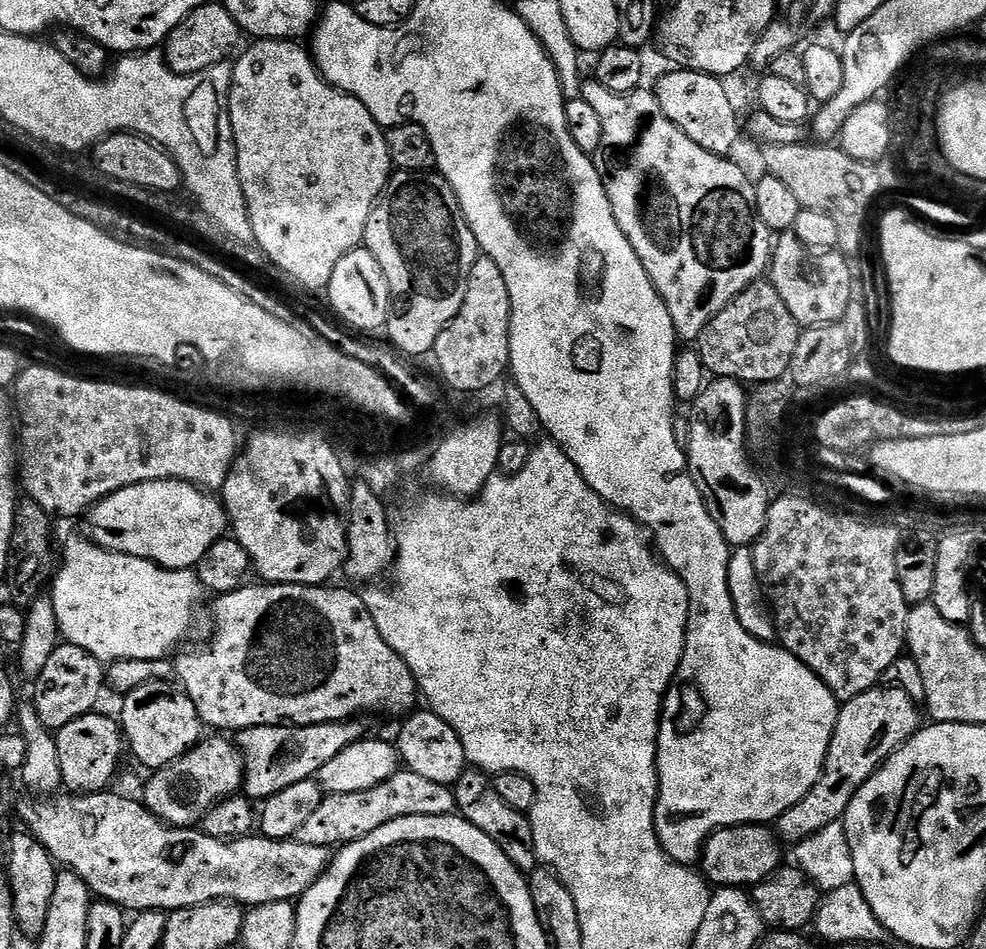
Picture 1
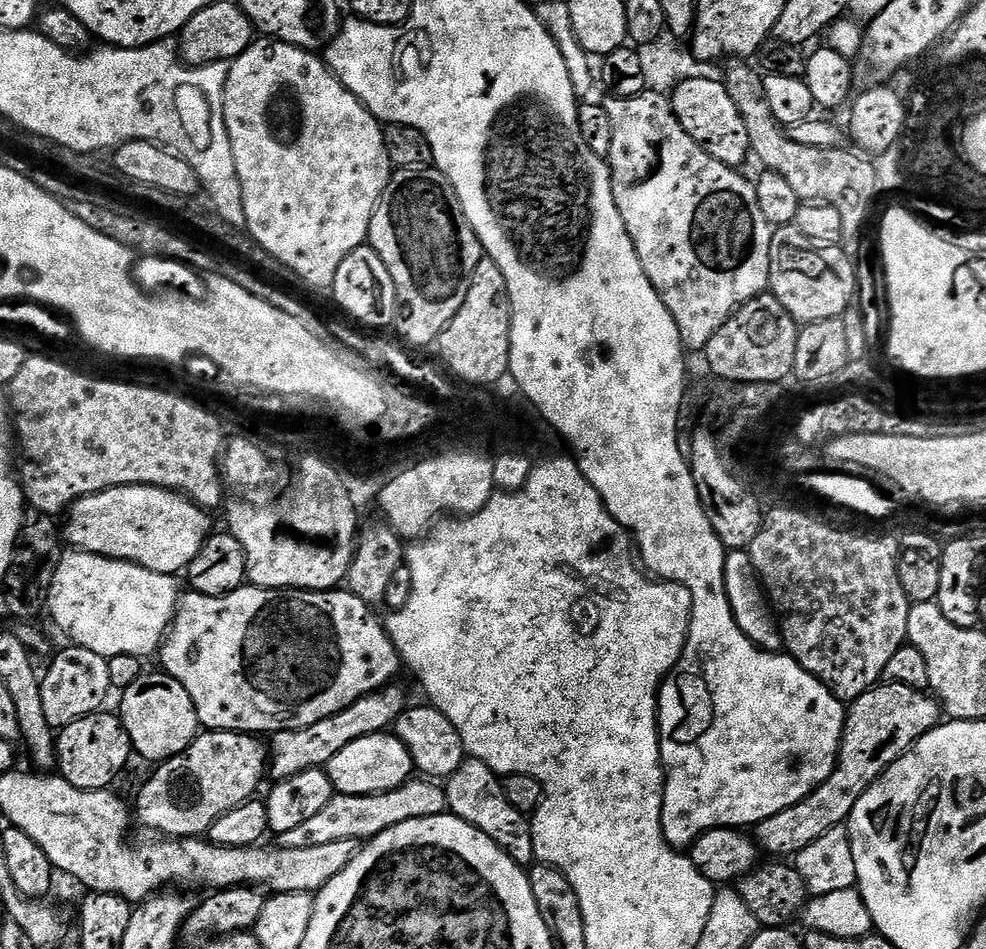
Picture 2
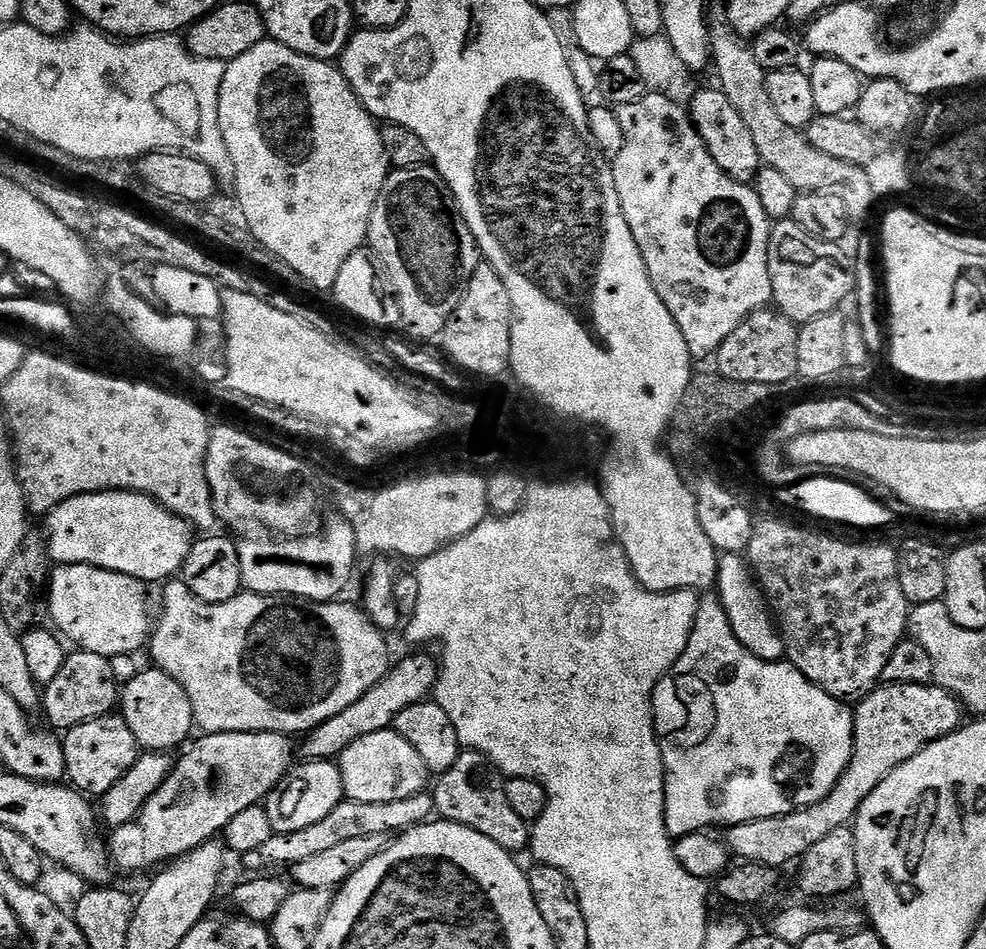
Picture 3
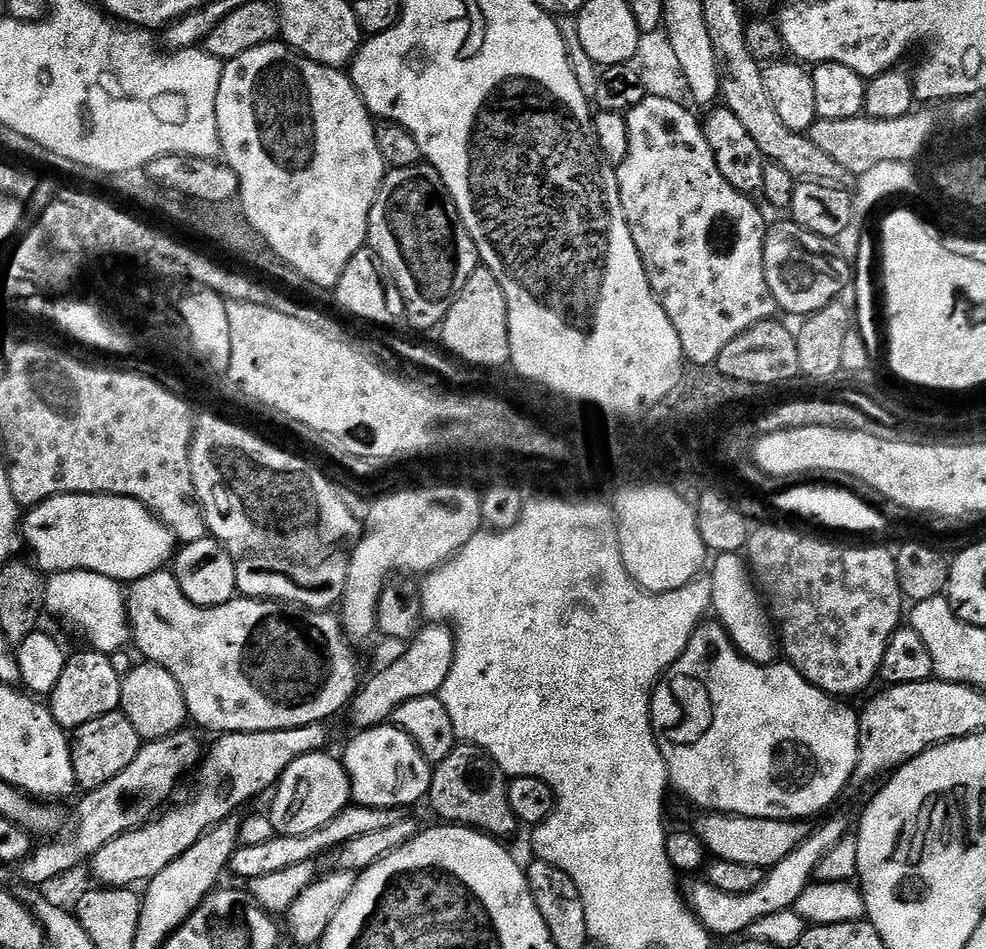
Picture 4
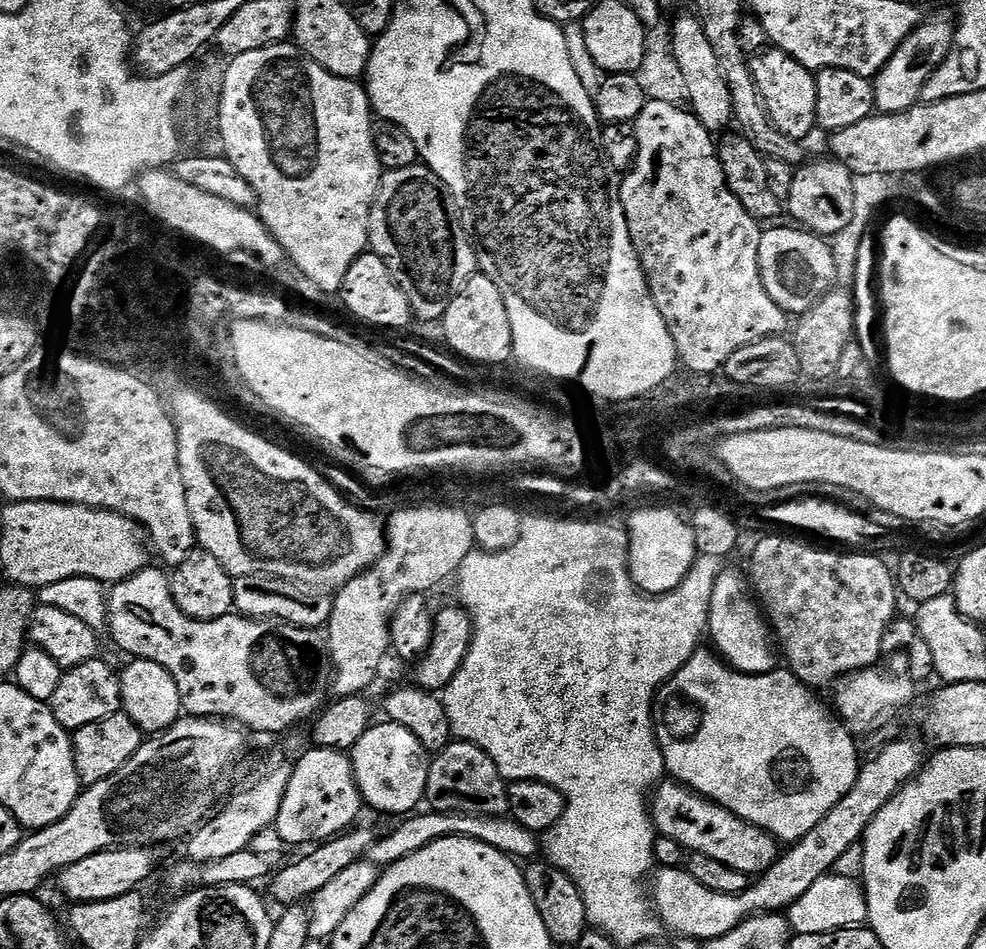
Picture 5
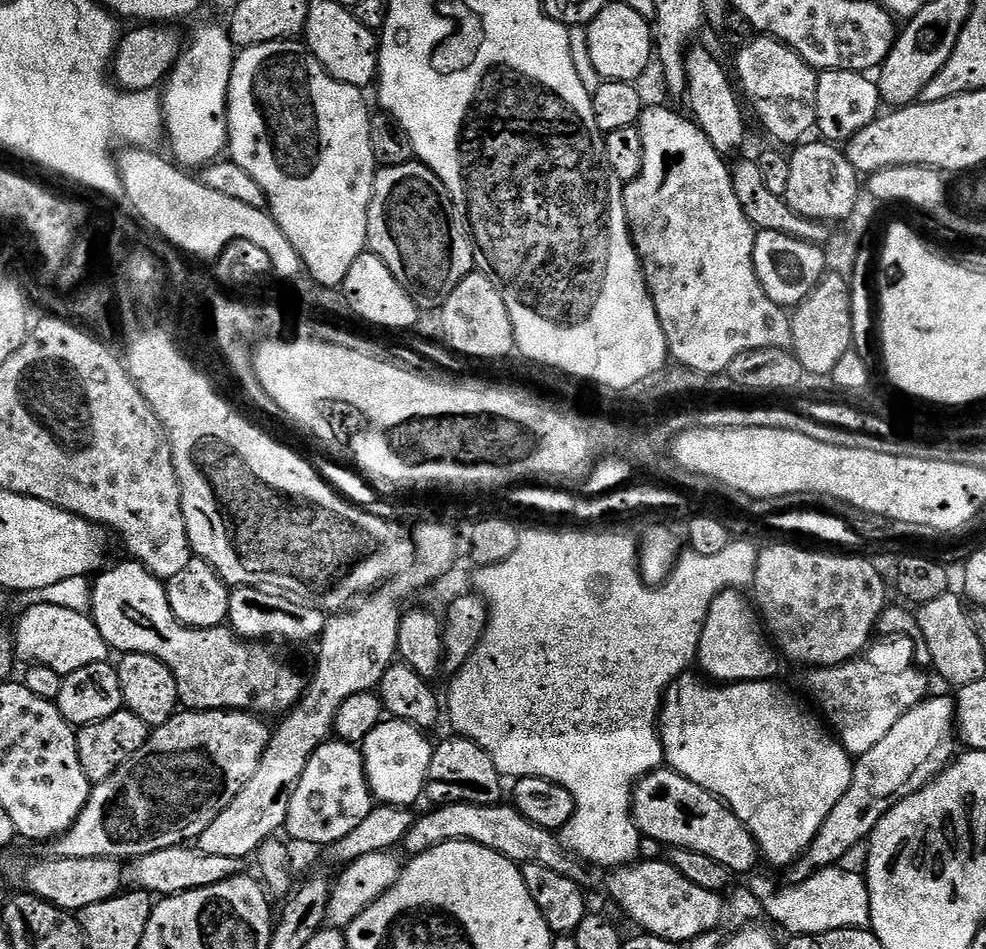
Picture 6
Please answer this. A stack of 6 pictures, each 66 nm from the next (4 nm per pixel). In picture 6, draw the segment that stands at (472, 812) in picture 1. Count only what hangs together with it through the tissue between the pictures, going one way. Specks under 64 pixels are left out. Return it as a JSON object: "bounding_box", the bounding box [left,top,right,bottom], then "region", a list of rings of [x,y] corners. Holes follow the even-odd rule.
{"bounding_box":[424,734,506,806],"region":[[[459,734],[453,737],[453,740],[437,743],[432,749],[428,781],[424,787],[424,796],[429,800],[427,803],[432,806],[454,802],[470,802],[478,806],[501,803],[506,796],[506,784],[500,771],[494,766],[490,754],[486,754],[482,746],[478,746],[472,740],[464,739]]]}

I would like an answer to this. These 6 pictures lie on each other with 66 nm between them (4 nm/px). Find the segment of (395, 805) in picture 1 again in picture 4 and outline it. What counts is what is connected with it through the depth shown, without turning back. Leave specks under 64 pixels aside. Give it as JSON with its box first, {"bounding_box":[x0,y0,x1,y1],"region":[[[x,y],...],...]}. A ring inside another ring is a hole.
{"bounding_box":[228,802,398,882],"region":[[[355,802],[348,805],[338,818],[332,818],[326,826],[313,830],[311,834],[294,834],[293,836],[273,836],[270,842],[262,842],[258,846],[240,844],[230,858],[228,868],[241,882],[254,878],[263,878],[265,874],[274,874],[278,870],[286,870],[286,866],[298,866],[301,862],[317,861],[326,852],[335,853],[344,847],[348,840],[362,838],[362,834],[371,834],[383,830],[397,820],[398,816],[391,808],[363,808]]]}

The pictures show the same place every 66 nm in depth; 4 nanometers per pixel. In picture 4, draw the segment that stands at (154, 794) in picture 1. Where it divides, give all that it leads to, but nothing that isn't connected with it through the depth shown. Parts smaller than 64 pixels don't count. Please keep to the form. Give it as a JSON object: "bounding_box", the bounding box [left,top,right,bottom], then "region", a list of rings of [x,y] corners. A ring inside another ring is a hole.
{"bounding_box":[90,723,329,888],"region":[[[322,723],[273,732],[229,732],[213,739],[216,741],[212,749],[203,753],[198,765],[200,785],[196,788],[196,797],[177,808],[169,807],[133,832],[106,842],[106,846],[94,853],[90,861],[95,883],[105,888],[132,888],[162,874],[174,858],[186,854],[186,850],[190,850],[190,846],[194,846],[194,842],[198,842],[198,838],[205,836],[214,825],[235,817],[236,811],[255,796],[275,789],[290,762],[311,752],[325,751],[329,747],[328,727],[327,723]]]}

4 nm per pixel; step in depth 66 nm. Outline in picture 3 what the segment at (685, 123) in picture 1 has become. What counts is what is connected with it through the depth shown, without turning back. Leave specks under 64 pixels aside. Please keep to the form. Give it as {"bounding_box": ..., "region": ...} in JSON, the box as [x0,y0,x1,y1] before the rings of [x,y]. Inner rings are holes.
{"bounding_box":[690,87,762,184],"region":[[[711,87],[702,89],[693,98],[692,108],[690,107],[692,124],[702,138],[710,158],[714,158],[718,166],[722,166],[724,173],[739,184],[752,184],[762,167],[760,155],[754,147],[754,138],[750,134],[750,129],[743,124],[738,110],[734,110],[730,98],[726,98],[726,94],[721,92],[719,87]]]}

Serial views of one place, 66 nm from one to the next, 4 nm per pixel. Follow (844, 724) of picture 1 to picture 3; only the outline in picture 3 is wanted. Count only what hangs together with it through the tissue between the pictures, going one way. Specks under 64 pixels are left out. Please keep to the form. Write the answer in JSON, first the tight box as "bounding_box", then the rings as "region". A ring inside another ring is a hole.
{"bounding_box":[726,682,962,870],"region":[[[935,682],[930,684],[881,683],[855,705],[852,717],[854,722],[852,757],[842,778],[838,778],[834,790],[830,790],[830,794],[826,794],[826,798],[822,798],[822,802],[814,802],[814,806],[809,808],[781,816],[763,816],[750,822],[731,825],[727,829],[728,836],[726,836],[729,853],[733,857],[740,856],[736,858],[749,864],[765,864],[767,868],[781,870],[787,869],[787,864],[795,865],[800,862],[810,848],[822,841],[822,838],[829,837],[839,827],[853,823],[862,802],[875,790],[878,782],[882,782],[882,778],[886,778],[886,774],[890,774],[898,766],[902,766],[902,762],[914,758],[914,754],[918,754],[921,748],[926,747],[930,742],[948,736],[961,727],[960,712],[962,713],[962,705],[956,696]]]}

